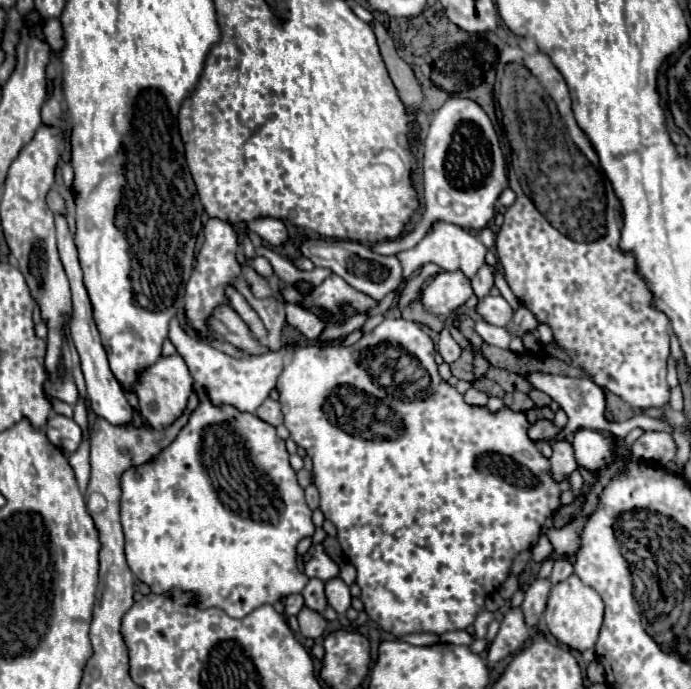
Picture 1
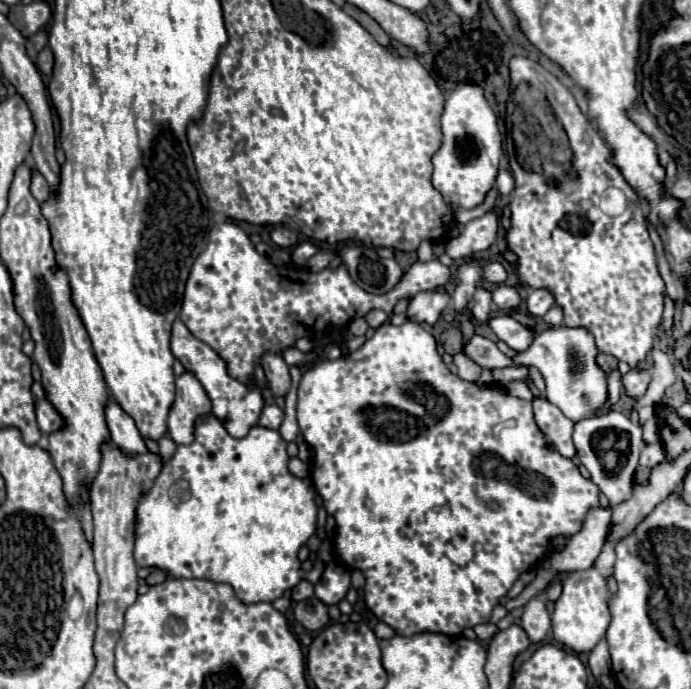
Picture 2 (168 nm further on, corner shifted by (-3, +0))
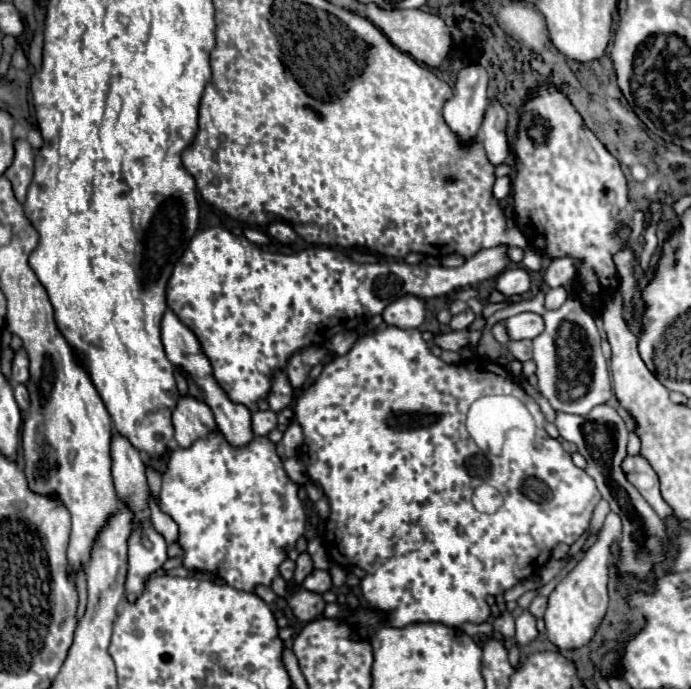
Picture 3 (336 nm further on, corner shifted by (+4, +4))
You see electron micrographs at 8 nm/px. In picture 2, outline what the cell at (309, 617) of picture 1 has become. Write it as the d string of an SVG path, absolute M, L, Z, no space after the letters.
M310 597L306 601L296 603L294 607L294 615L296 619L308 629L308 631L320 631L328 625L330 617L328 617L328 607L318 601L318 597Z

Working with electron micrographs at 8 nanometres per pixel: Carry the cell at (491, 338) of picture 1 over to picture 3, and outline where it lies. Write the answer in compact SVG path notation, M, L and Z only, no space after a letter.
M531 311L519 313L515 317L509 317L505 321L505 327L509 331L509 337L519 341L519 339L533 339L543 331L543 317Z

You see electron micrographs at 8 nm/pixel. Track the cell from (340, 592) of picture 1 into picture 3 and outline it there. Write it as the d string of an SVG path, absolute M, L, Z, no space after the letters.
M315 569L313 573L309 573L303 581L303 587L309 589L309 591L315 591L315 593L325 593L331 589L331 575L327 571L321 571L321 569Z

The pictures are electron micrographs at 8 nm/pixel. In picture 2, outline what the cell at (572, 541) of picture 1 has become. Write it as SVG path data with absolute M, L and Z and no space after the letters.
M598 505L586 513L582 529L570 535L566 547L550 557L554 571L570 573L594 567L594 561L598 559L598 553L602 551L606 539L606 529L612 517L612 509L614 505L608 507Z

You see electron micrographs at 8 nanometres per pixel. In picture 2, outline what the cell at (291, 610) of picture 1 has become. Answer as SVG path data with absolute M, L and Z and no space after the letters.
M300 581L294 589L292 589L292 601L304 601L304 599L308 599L308 597L312 597L314 595L314 587L312 587L312 583L308 583L308 581Z

